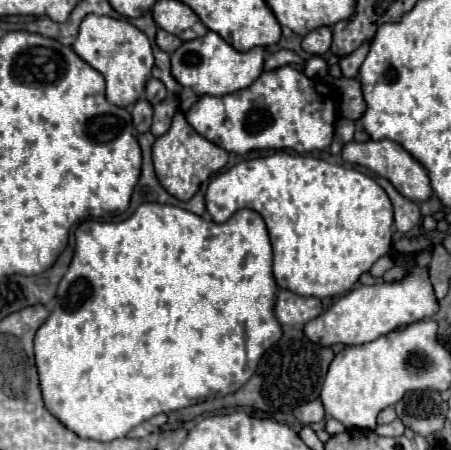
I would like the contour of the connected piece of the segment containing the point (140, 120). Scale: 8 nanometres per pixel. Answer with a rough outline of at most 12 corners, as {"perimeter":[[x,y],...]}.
{"perimeter":[[136,101],[132,119],[138,133],[150,131],[152,105]]}

